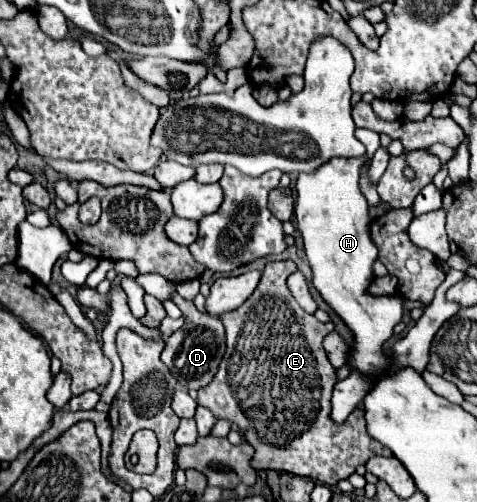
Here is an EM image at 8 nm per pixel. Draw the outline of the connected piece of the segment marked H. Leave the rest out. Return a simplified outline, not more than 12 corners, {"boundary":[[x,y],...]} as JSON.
{"boundary":[[330,158],[298,174],[296,228],[316,290],[356,336],[352,368],[378,376],[402,320],[396,296],[366,292],[370,240],[360,168]]}

